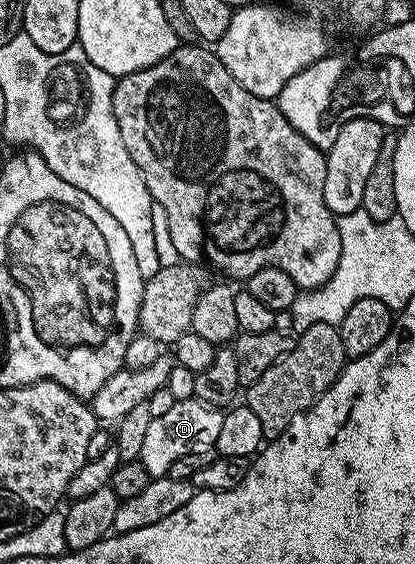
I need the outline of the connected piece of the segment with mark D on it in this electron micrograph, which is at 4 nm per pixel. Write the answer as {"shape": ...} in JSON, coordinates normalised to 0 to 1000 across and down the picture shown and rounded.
{"shape":[[[477,707],[427,709],[400,734],[366,739],[361,755],[352,761],[352,777],[342,789],[335,817],[366,846],[402,844],[431,816],[451,809],[472,809],[480,801],[511,801],[525,784],[525,770],[535,764],[540,730],[511,723]]]}

